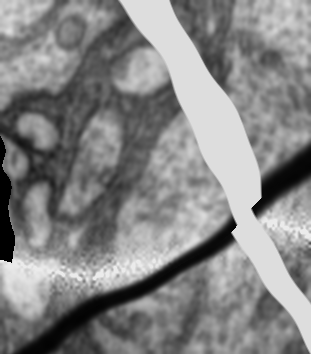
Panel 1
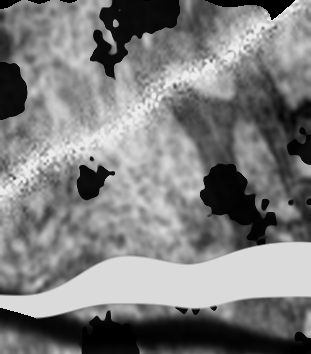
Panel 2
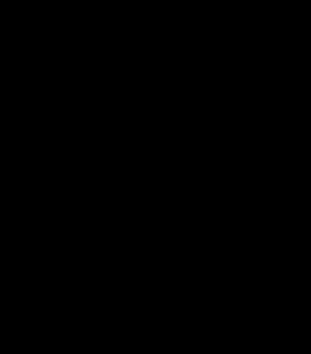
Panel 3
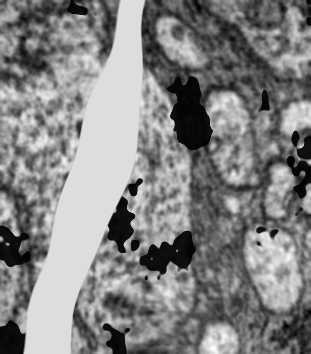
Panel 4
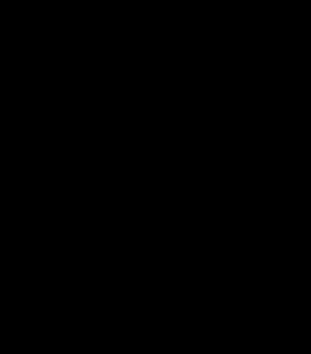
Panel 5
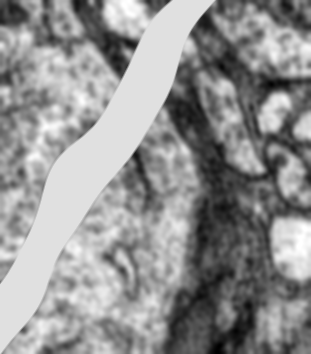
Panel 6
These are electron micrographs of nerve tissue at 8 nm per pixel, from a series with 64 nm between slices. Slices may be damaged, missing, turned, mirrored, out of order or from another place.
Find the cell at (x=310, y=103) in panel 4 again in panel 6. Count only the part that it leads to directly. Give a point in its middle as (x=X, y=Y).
(x=276, y=107)

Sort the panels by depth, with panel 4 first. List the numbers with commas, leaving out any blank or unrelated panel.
4, 1, 2, 6

